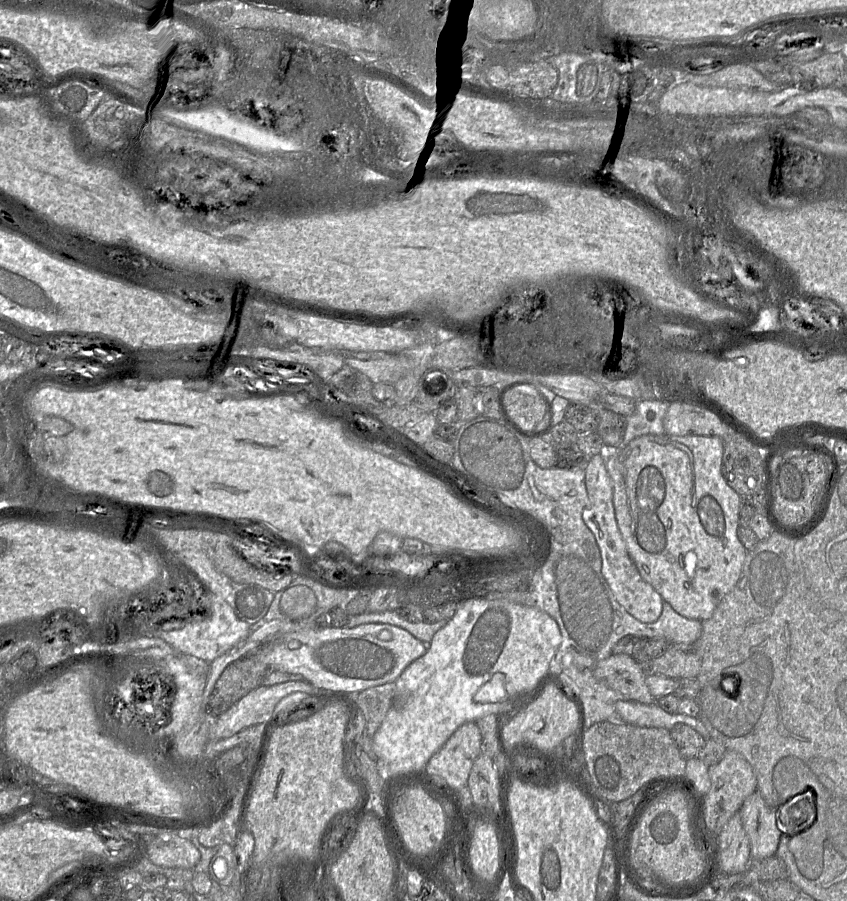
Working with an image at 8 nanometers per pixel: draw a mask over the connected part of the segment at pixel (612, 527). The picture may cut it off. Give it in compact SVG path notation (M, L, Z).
M603 455L590 458L585 466L585 485L588 504L582 512L582 519L593 533L600 550L602 575L618 603L634 618L643 623L656 621L662 612L663 598L639 574L629 556L627 546L619 531L613 505L613 488Z

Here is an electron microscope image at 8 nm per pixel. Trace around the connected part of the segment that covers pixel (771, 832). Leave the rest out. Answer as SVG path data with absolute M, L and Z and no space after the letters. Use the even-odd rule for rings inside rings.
M759 791L745 800L739 811L744 829L750 840L751 858L764 859L776 854L781 831L776 824L778 817L786 817L780 809L771 808Z

